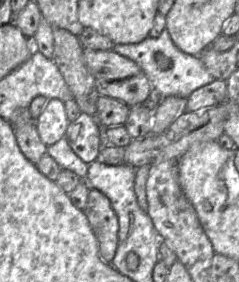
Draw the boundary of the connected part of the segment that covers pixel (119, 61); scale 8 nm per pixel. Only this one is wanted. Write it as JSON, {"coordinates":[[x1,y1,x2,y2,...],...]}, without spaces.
{"coordinates":[[84,49,84,61,97,82,111,82,143,74,132,60,114,52]]}

